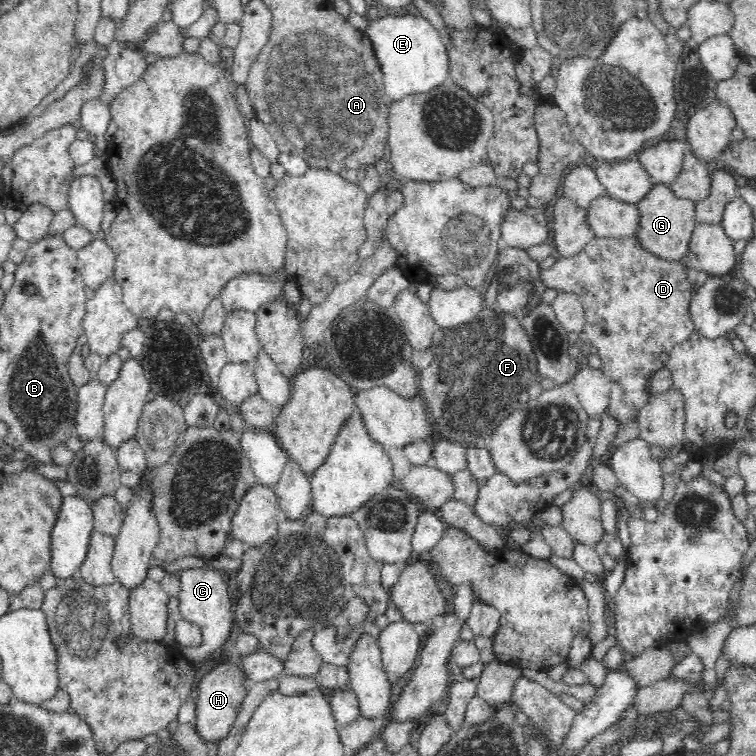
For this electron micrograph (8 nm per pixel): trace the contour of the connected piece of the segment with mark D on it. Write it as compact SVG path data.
M634 236L620 237L620 238L598 238L592 237L582 250L579 250L575 255L570 257L561 257L556 260L553 266L550 266L548 270L539 270L539 281L550 290L557 290L559 292L576 292L580 299L582 296L588 300L590 298L590 308L596 310L596 318L585 318L586 322L583 331L588 335L588 344L597 348L597 354L601 358L601 371L611 380L611 391L609 396L609 405L606 408L606 412L616 419L619 426L622 426L626 421L634 420L638 415L639 410L646 404L646 401L650 398L650 393L646 391L648 386L646 378L652 374L652 372L660 369L663 365L660 361L662 354L670 354L670 351L678 344L678 342L684 342L684 340L692 336L694 330L696 330L694 323L691 321L689 315L689 302L691 296L694 293L695 286L691 285L685 276L687 266L683 261L668 261L662 260L646 252L643 248L639 248L637 240Z

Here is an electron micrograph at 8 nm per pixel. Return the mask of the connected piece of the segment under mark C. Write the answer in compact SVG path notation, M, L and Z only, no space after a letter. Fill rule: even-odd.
M186 568L180 572L178 578L178 610L182 618L197 624L201 628L202 642L197 646L183 646L176 647L177 652L180 653L184 659L194 663L200 663L205 660L206 656L210 656L217 649L222 648L228 637L230 636L233 618L232 618L232 603L230 603L230 596L228 593L227 575L209 568Z

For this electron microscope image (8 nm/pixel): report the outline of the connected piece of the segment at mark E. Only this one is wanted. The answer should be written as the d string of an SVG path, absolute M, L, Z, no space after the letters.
M402 11L400 16L395 14L369 19L364 33L374 46L379 66L382 66L384 93L391 101L414 92L430 92L436 86L449 81L448 45L428 17Z

